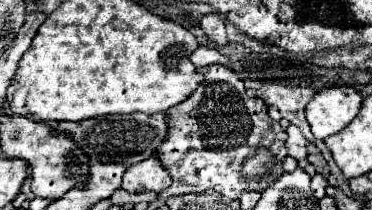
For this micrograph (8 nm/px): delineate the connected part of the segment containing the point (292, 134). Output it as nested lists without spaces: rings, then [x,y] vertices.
[[[290,125],[288,129],[286,129],[286,133],[288,133],[288,139],[286,139],[286,149],[288,149],[288,155],[290,157],[294,157],[296,161],[300,161],[300,159],[306,159],[306,137],[300,133],[300,129],[296,127],[296,125]]]

